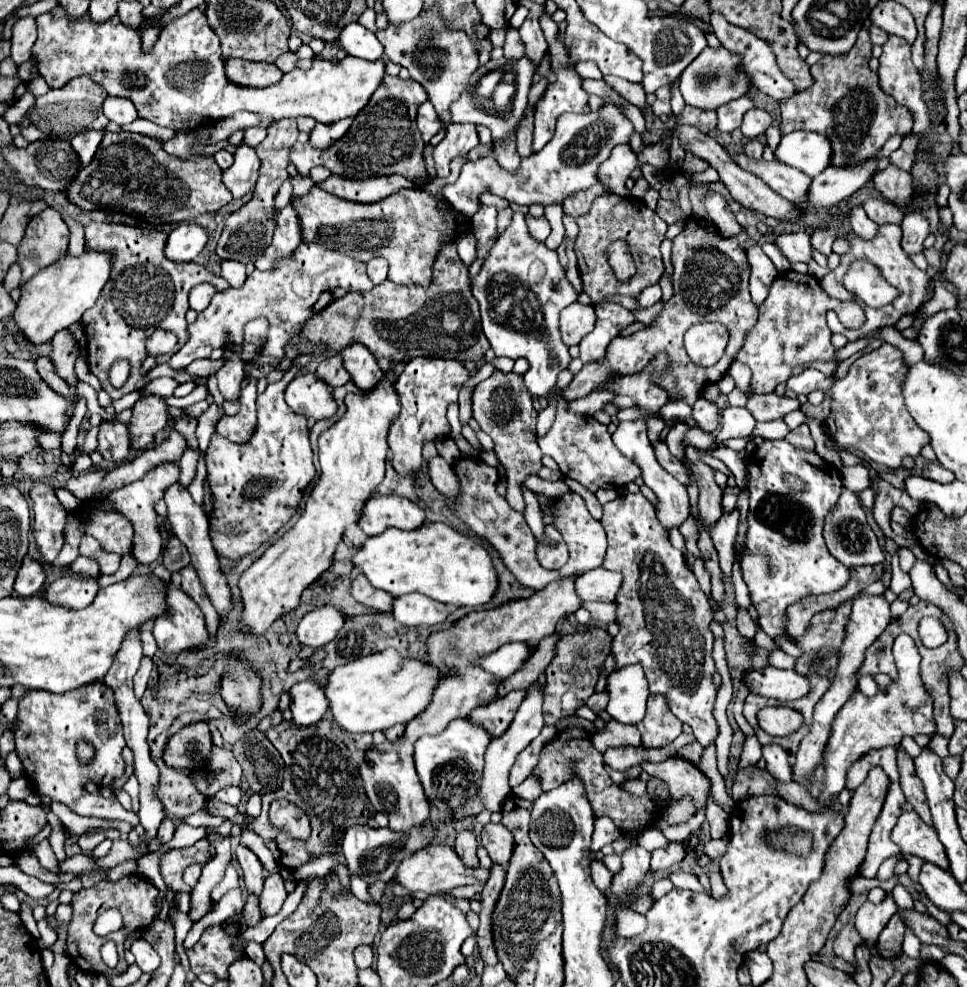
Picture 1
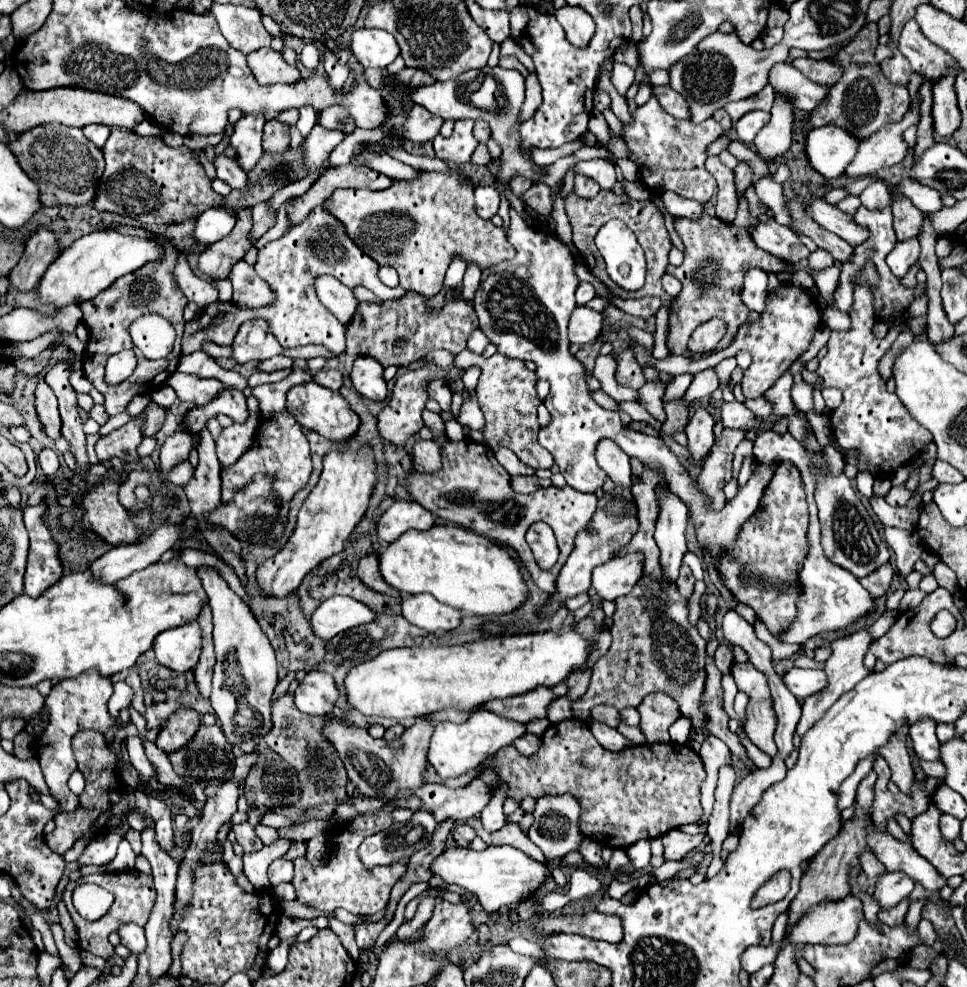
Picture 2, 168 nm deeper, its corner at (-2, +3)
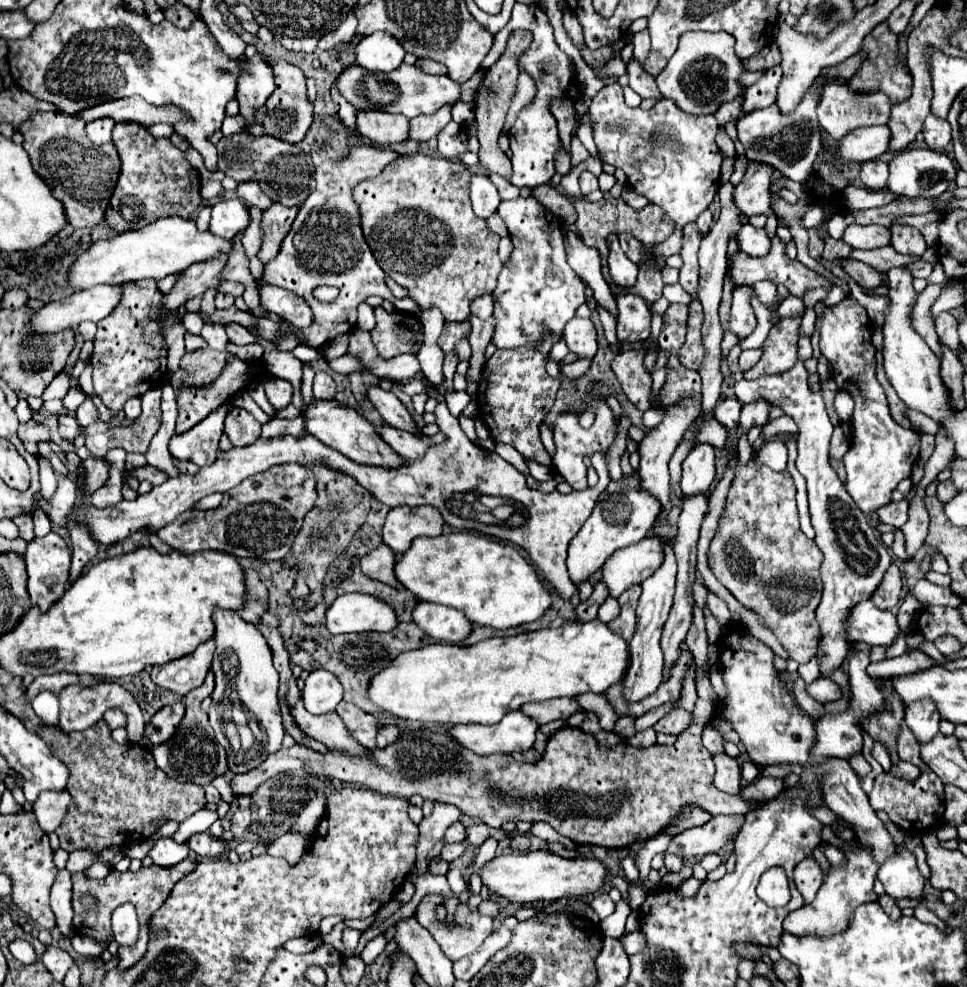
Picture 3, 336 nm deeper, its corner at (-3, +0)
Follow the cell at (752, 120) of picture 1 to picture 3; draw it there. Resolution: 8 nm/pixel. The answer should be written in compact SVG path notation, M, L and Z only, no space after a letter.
M828 75L816 77L816 83L812 85L812 89L808 89L804 93L804 99L796 105L796 111L790 111L788 115L784 115L776 107L776 103L770 107L764 107L760 111L750 111L748 115L742 115L738 119L738 139L744 145L746 157L750 161L764 163L764 165L778 169L782 175L786 175L788 179L792 179L796 183L806 183L810 179L810 175L814 173L812 165L814 165L818 153L822 151L822 135L820 135L822 127L820 127L818 115L816 115L816 107L820 103L820 95L822 95L820 89L832 81L840 81L840 79L828 77Z

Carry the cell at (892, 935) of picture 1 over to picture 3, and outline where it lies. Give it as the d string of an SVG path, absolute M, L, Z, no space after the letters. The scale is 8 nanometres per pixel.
M880 895L878 897L878 903L882 905L882 909L890 915L890 919L900 919L902 917L902 913L900 913L900 907L896 905L896 901L890 897L890 895Z

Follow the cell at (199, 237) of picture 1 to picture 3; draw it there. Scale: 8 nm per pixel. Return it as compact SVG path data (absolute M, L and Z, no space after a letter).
M238 197L220 199L212 205L210 231L218 237L232 239L240 231L244 231L250 225L250 221L250 207Z

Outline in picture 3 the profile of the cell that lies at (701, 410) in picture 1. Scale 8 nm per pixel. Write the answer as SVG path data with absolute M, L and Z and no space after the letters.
M696 445L682 463L682 495L692 497L706 493L714 481L714 451L708 445Z

